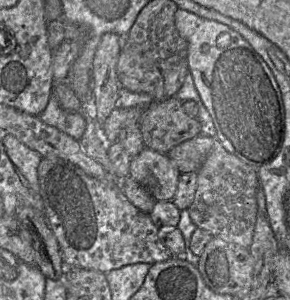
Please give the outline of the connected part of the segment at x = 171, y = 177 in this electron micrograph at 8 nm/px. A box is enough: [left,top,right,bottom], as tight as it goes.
[129,148,181,201]

